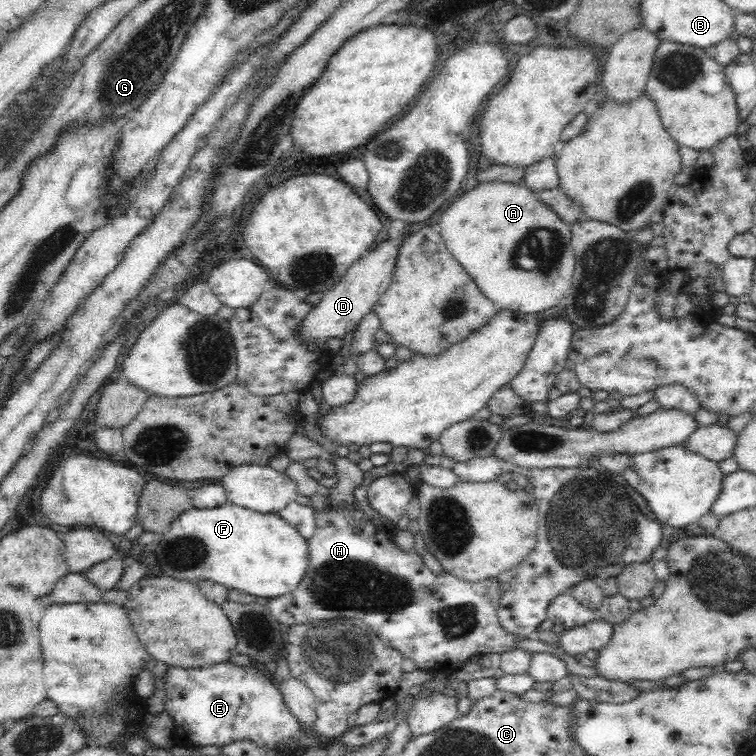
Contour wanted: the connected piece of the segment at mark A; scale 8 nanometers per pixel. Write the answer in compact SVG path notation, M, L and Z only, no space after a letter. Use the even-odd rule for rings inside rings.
M498 180L482 182L466 194L458 195L456 202L452 202L446 212L443 211L436 227L450 254L466 268L484 296L499 309L538 314L562 302L573 283L576 261L571 243L571 224L564 222L554 210L540 202L535 194L536 191L523 183Z

